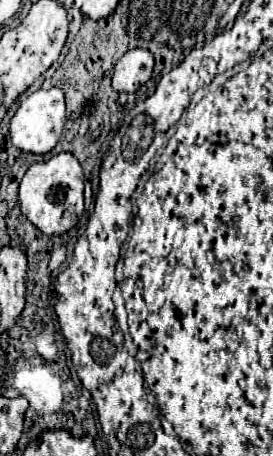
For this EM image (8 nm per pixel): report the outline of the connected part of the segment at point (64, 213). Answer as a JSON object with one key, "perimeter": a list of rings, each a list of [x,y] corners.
{"perimeter":[[[58,153],[50,161],[34,163],[20,183],[22,215],[44,235],[70,231],[84,213],[84,173],[72,153]]]}

